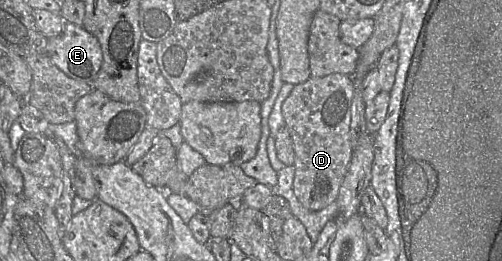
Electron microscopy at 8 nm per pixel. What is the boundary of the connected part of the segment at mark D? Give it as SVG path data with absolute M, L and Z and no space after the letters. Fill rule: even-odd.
M334 73L319 78L310 77L294 85L283 102L282 116L294 150L293 191L308 210L322 210L337 198L352 155L350 121L353 93L353 77Z

